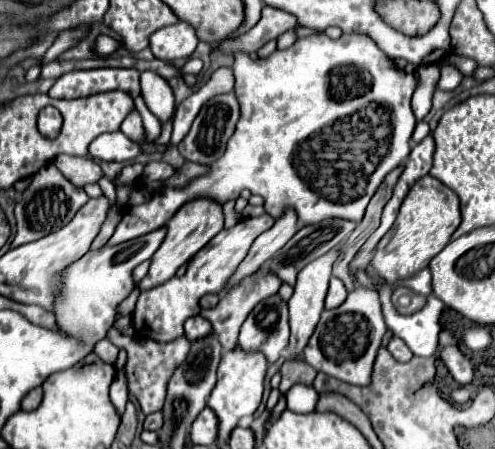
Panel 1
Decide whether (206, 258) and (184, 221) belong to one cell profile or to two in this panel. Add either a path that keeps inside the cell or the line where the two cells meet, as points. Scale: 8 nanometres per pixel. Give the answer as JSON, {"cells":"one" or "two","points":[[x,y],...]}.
{"cells":"two","points":[[188,262],[224,228]]}

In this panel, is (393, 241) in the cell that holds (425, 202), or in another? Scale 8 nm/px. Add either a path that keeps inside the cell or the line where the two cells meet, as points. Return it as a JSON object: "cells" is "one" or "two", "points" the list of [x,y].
{"cells":"one","points":[[408,230]]}

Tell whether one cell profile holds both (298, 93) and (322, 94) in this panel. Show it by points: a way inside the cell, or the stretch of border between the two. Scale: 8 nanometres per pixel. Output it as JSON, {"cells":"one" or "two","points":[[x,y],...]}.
{"cells":"one","points":[[310,92]]}

